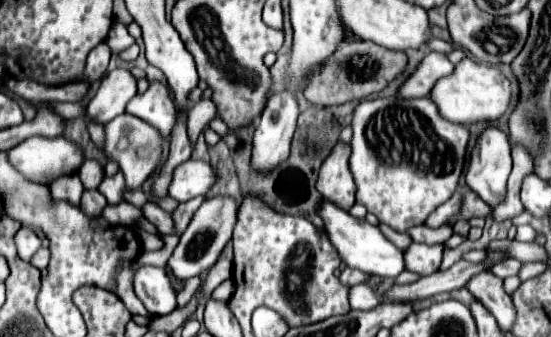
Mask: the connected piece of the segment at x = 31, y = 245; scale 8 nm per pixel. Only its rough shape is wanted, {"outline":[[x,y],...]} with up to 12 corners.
{"outline":[[28,225],[16,231],[20,259],[30,261],[40,247],[38,237]]}

